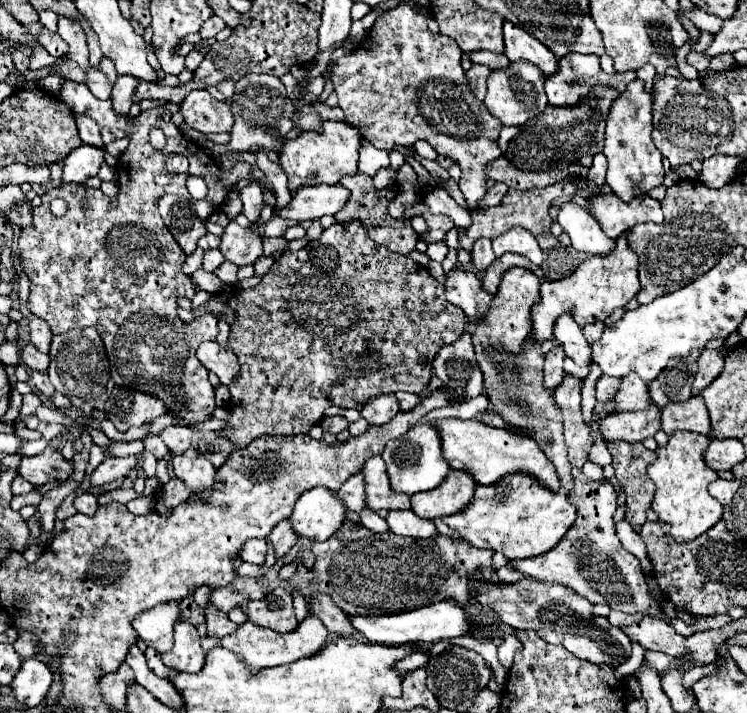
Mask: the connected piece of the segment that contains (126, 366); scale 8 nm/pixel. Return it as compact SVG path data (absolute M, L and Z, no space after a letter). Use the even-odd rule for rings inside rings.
M63 82L59 90L59 98L73 108L75 114L87 114L97 120L100 127L119 128L127 132L129 146L119 156L117 162L117 206L111 208L109 196L105 196L101 190L85 190L81 184L61 184L55 190L49 190L43 196L43 204L33 210L33 228L23 228L19 236L19 250L21 250L21 268L31 280L31 294L27 308L35 314L47 320L53 334L63 334L73 328L97 328L97 332L103 338L105 352L111 362L111 376L117 386L127 386L145 394L151 394L165 402L169 408L167 414L175 418L175 424L181 426L193 426L197 422L205 422L213 416L215 410L215 388L207 380L205 366L197 360L195 352L203 342L215 340L217 336L217 318L213 314L205 314L197 318L197 324L187 324L177 318L177 296L193 298L195 290L191 284L191 278L181 272L181 266L185 262L185 252L177 246L177 242L167 226L163 224L163 218L157 210L157 200L165 194L171 194L171 188L177 188L179 196L187 196L185 190L185 178L189 174L199 174L205 178L209 192L203 200L195 200L195 212L197 218L207 218L217 210L223 200L227 198L229 190L237 184L239 178L249 176L249 164L239 162L233 170L219 168L213 158L203 154L203 148L191 140L187 140L179 126L171 122L171 112L163 108L151 108L143 110L133 122L127 118L121 118L114 114L111 98L109 100L97 100L85 84L79 82ZM161 128L167 138L165 150L155 150L149 142L149 130ZM169 152L181 152L189 158L189 172L187 174L171 174L165 168L165 158ZM53 198L63 198L67 202L67 212L59 218L53 216L49 210L49 202Z

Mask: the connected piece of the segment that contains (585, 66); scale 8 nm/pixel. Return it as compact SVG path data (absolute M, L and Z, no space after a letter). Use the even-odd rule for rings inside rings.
M569 52L563 60L569 66L561 66L561 72L549 76L545 82L545 92L553 106L579 104L595 84L617 84L617 90L621 92L627 82L635 78L635 72L605 74L599 66L599 56L595 54Z

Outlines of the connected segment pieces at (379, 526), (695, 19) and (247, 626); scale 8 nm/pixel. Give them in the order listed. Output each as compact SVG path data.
M363 508L363 510L359 512L359 522L361 522L365 528L373 530L373 532L385 532L385 530L389 530L387 524L385 524L385 520L383 520L377 512L373 512L373 510L369 510L369 508Z
M693 8L691 12L683 12L685 18L689 18L699 30L707 30L711 34L717 32L717 28L721 28L721 18L713 16L713 14L707 14L707 12L701 12L699 8Z
M307 616L299 624L299 628L291 634L279 634L279 632L273 632L269 628L257 626L247 620L245 624L241 624L237 628L237 632L221 638L221 646L235 652L249 670L263 670L263 668L273 668L273 666L281 666L281 664L291 664L305 656L317 654L317 650L321 650L323 644L327 642L327 634L329 634L327 628L321 624L321 620L317 616Z

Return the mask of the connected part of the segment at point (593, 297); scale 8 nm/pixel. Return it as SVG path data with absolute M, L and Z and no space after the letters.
M629 232L621 234L617 238L613 252L609 252L605 256L587 258L567 278L541 284L541 302L533 306L533 340L535 342L551 340L553 324L555 324L557 316L561 316L561 312L567 312L571 306L575 306L573 318L577 320L577 324L585 326L585 324L591 324L597 320L603 322L613 310L623 308L631 298L637 296L637 292L639 292L639 278L637 278L639 256L629 246L627 238L629 238Z

